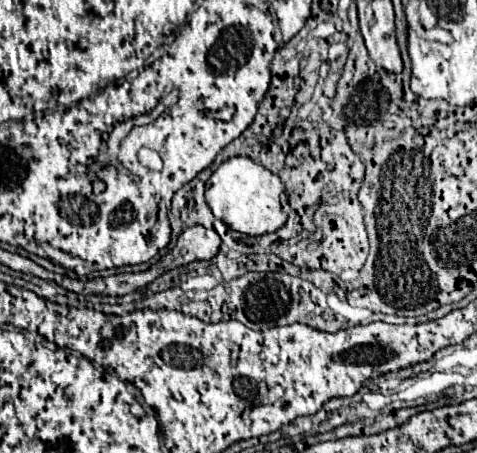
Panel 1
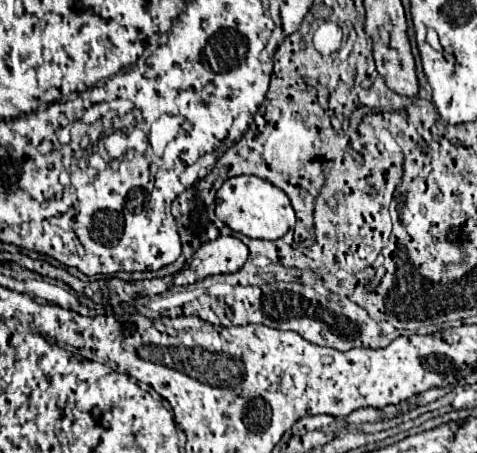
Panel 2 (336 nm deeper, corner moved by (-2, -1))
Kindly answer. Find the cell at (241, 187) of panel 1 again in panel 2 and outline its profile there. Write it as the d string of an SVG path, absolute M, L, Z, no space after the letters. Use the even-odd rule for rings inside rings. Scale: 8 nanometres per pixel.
M238 175L224 181L224 185L216 193L216 217L232 231L238 231L246 237L270 241L280 239L296 221L288 195L270 181L254 175Z

